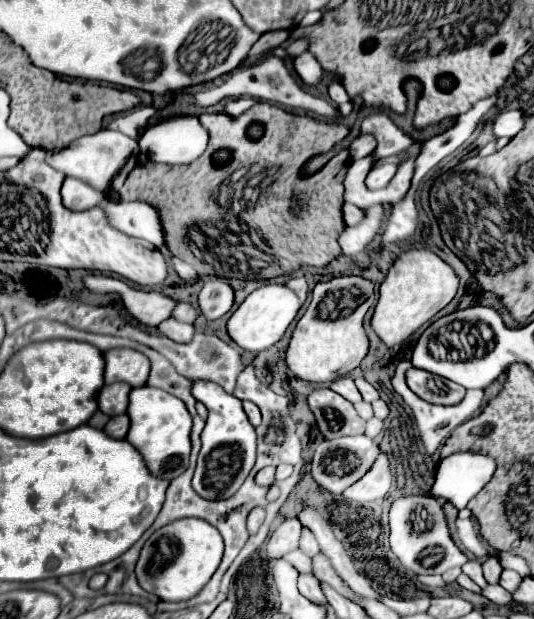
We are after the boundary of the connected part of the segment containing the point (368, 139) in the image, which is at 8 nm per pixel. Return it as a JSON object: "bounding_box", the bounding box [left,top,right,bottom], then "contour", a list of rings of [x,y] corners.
{"bounding_box":[351,134,377,158],"contour":[[[359,134],[353,142],[351,142],[351,156],[353,158],[365,158],[365,156],[371,156],[377,148],[377,142],[371,134]]]}

